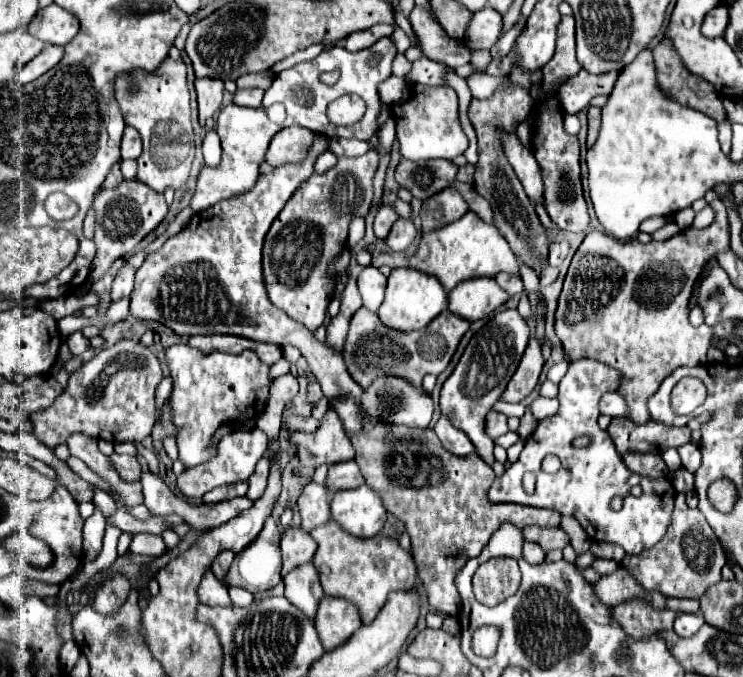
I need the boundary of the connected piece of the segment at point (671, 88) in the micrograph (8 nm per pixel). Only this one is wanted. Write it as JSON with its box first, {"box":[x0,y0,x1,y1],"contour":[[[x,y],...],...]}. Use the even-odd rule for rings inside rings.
{"box":[653,39,725,121],"contour":[[[663,39],[655,49],[653,49],[653,57],[655,57],[655,67],[657,67],[657,77],[659,77],[659,87],[663,89],[663,93],[683,105],[689,105],[697,111],[703,111],[705,115],[713,117],[715,121],[723,121],[725,119],[725,111],[723,111],[723,103],[721,97],[715,93],[713,85],[703,81],[701,77],[695,77],[681,61],[681,57],[675,53],[675,47],[671,43],[671,39]]]}

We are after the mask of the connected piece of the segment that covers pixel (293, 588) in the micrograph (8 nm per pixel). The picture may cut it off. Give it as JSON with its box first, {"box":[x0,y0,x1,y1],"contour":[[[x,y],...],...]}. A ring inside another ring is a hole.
{"box":[283,563,323,619],"contour":[[[313,563],[299,565],[299,569],[287,573],[287,577],[283,577],[283,583],[285,583],[285,597],[295,607],[303,609],[303,613],[307,613],[309,619],[313,619],[317,605],[323,597],[319,573],[313,567]]]}

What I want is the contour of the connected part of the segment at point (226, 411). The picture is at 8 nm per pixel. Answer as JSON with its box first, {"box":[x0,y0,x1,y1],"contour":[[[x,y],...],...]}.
{"box":[167,345,271,467],"contour":[[[189,345],[169,347],[167,361],[173,377],[173,393],[169,401],[173,407],[173,423],[179,427],[179,461],[183,461],[185,467],[195,467],[211,461],[211,457],[217,453],[217,447],[211,443],[215,431],[223,423],[233,423],[239,417],[257,419],[263,413],[271,385],[269,365],[263,363],[255,351],[243,351],[239,355],[215,351],[203,355],[199,349]]]}

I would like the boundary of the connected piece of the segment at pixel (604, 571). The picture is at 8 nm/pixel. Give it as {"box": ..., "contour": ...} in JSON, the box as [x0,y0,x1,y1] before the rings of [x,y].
{"box":[591,559,619,575],"contour":[[[595,559],[593,565],[591,565],[591,569],[595,569],[595,571],[601,573],[601,575],[609,575],[609,573],[613,573],[617,567],[619,567],[619,563],[615,563],[615,561],[611,561],[611,559]]]}

